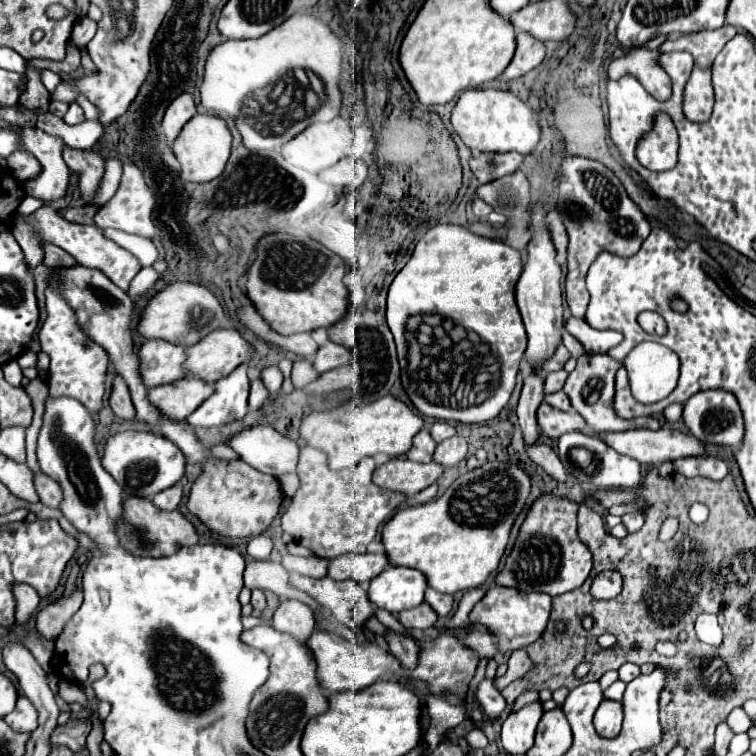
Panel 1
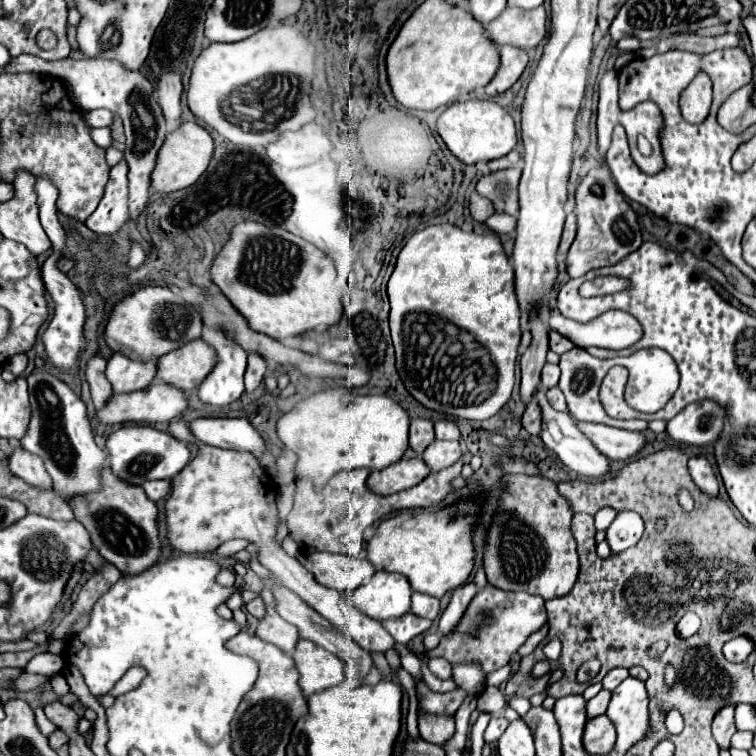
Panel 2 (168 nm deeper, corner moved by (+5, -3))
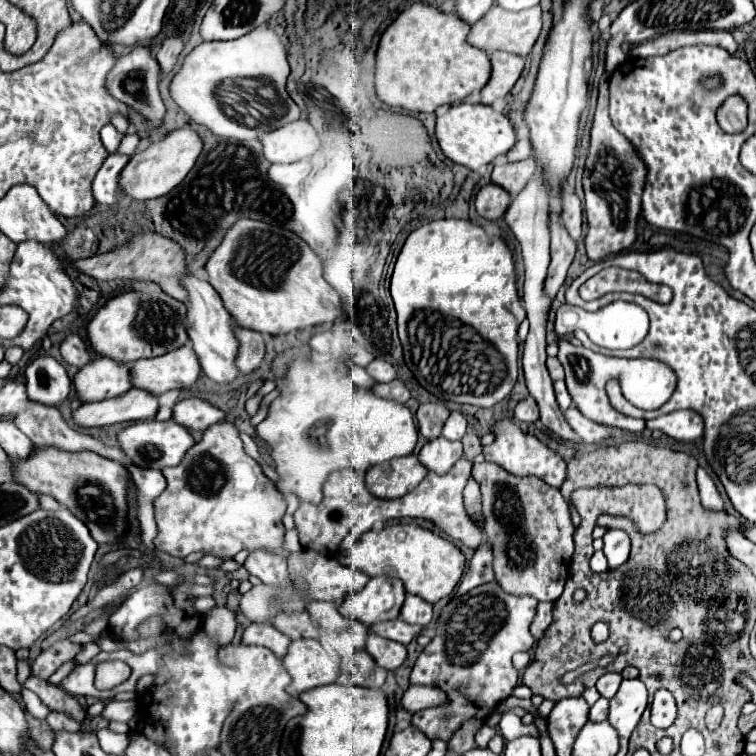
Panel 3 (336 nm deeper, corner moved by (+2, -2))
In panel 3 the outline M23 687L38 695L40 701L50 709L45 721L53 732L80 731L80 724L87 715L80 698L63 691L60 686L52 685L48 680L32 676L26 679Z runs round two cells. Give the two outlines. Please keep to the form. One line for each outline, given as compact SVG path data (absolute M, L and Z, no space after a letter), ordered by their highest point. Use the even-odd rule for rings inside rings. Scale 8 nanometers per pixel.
M30 676L26 679L23 687L38 695L40 701L51 712L56 711L69 715L77 724L81 724L86 719L87 713L82 708L81 699L63 691L60 686L52 685L48 680Z
M50 712L45 721L53 732L68 731L70 733L76 733L80 731L80 724L75 723L74 719L71 719L69 715L60 712Z

